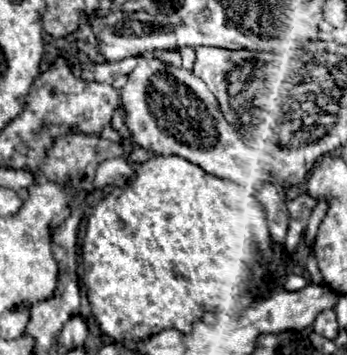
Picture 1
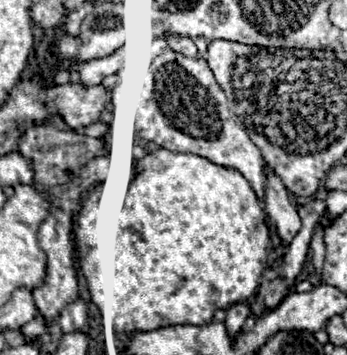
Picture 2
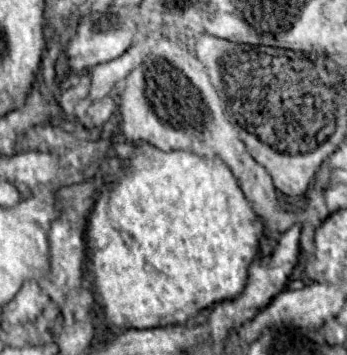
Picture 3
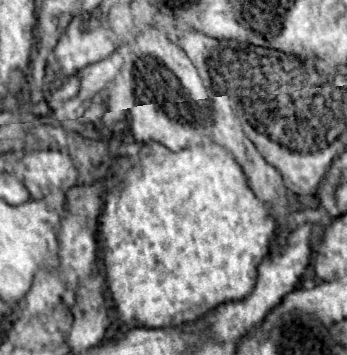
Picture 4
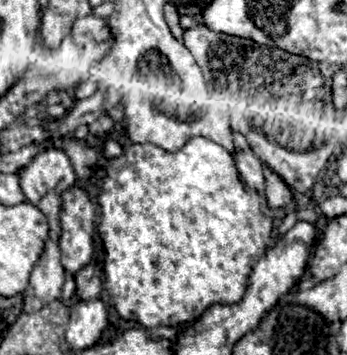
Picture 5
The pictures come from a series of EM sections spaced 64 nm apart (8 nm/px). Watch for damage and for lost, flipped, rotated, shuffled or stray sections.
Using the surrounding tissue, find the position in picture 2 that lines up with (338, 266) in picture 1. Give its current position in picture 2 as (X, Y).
(345, 271)

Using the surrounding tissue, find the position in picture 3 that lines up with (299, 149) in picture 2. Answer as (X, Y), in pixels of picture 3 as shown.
(289, 149)

